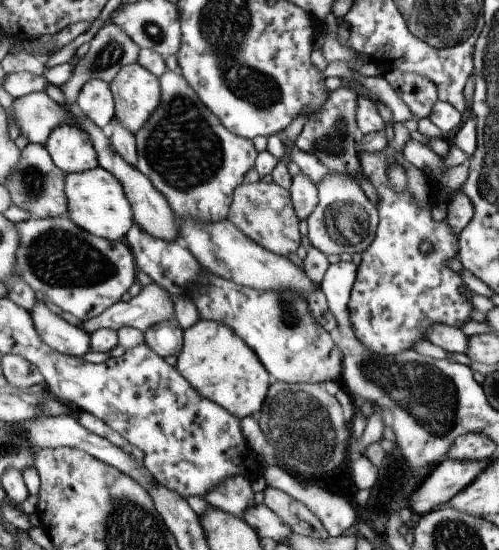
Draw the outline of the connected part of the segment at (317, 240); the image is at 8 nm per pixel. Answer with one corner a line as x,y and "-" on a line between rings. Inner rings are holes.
331,173
318,185
319,204
307,219
308,239
312,246
326,255
360,253
374,243
380,223
379,209
366,197
359,183
341,173

